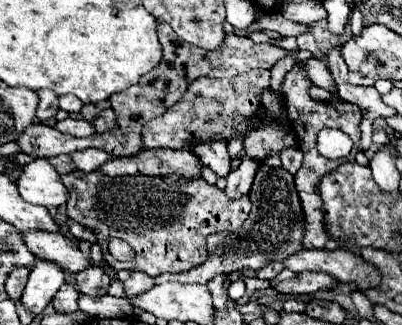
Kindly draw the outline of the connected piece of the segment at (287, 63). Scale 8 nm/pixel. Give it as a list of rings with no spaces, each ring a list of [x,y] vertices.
[[[290,51],[290,55],[286,55],[284,59],[280,59],[280,63],[278,65],[274,65],[272,69],[270,69],[270,75],[272,75],[272,83],[270,83],[270,87],[276,91],[276,95],[278,95],[278,99],[280,99],[280,103],[282,103],[282,93],[280,93],[280,85],[282,85],[282,79],[284,79],[284,75],[290,71],[290,67],[292,65],[296,65],[296,59],[308,59],[308,57],[312,57],[312,53],[310,51]]]

